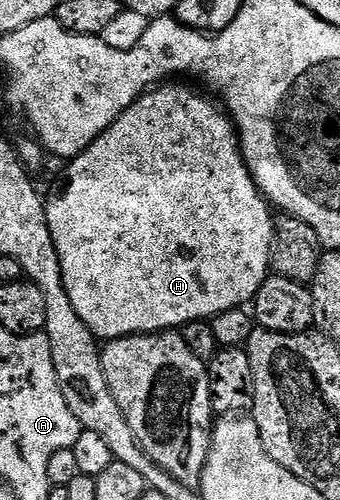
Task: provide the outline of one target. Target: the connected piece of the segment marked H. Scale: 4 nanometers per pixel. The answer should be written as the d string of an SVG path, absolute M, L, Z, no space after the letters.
M172 81L147 91L138 101L134 101L134 105L130 105L130 109L126 109L126 113L122 113L122 117L118 117L106 133L99 135L81 155L65 166L68 168L64 171L64 184L46 199L46 221L50 225L50 237L54 237L54 249L58 249L58 261L65 269L84 267L86 274L100 275L96 283L100 290L100 311L83 312L86 325L100 341L183 329L186 324L199 319L210 321L218 313L226 313L226 309L251 304L270 274L274 211L256 188L256 182L252 180L252 174L240 155L240 136L236 134L236 125L211 98L203 99L199 90L191 91L183 85L188 86Z

